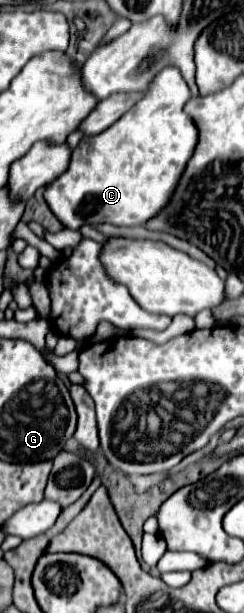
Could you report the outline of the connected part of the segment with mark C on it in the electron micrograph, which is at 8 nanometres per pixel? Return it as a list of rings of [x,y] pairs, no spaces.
[[[165,67],[147,89],[147,95],[109,131],[81,139],[69,169],[45,187],[45,201],[63,227],[79,229],[85,223],[143,225],[167,205],[197,145],[197,127],[183,111],[187,99],[189,87],[179,69]]]

